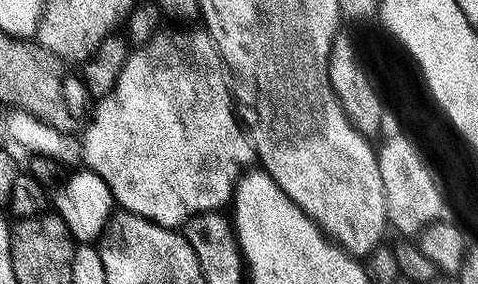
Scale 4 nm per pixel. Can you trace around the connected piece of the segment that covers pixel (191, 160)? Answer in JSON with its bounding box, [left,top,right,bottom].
[81,32,249,228]

